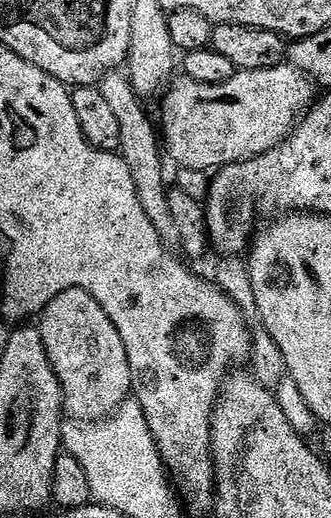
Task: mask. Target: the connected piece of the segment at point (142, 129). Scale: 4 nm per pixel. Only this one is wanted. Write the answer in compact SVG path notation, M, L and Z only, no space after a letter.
M113 70L104 77L99 87L103 91L106 102L113 108L114 116L118 118L119 128L122 132L119 155L127 163L128 170L131 171L131 177L135 182L136 193L139 195L143 211L146 212L147 219L150 219L151 225L158 232L165 247L171 251L180 250L182 239L175 219L171 216L169 189L167 184L165 185L165 173L163 171L165 161L158 130L154 122L152 125L143 109L142 100L134 91L129 77L124 72Z

